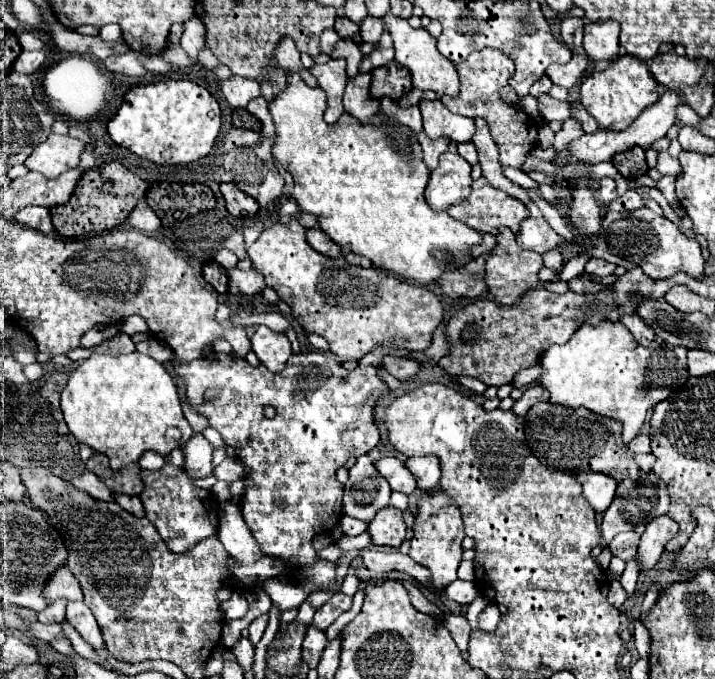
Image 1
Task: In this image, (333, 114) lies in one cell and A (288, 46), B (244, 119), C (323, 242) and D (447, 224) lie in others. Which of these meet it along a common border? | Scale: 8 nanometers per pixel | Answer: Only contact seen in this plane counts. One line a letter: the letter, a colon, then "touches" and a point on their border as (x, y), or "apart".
A: touches (314, 77)
B: apart
C: apart
D: touches (325, 109)

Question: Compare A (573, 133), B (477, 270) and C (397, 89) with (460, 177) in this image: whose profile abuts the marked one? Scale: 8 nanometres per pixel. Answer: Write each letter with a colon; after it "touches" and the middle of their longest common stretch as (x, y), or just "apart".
A: apart
B: apart
C: apart

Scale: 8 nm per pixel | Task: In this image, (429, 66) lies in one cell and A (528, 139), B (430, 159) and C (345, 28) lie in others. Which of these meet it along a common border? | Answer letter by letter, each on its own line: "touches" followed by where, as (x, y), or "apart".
A: touches (459, 84)
B: apart
C: apart

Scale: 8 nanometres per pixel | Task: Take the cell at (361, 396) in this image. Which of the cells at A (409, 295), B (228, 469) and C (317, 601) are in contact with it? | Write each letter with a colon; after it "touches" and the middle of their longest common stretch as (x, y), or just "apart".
A: touches (403, 349)
B: touches (243, 466)
C: touches (326, 590)

